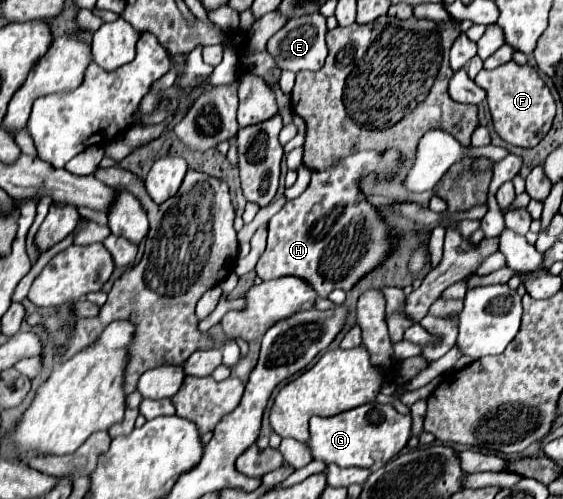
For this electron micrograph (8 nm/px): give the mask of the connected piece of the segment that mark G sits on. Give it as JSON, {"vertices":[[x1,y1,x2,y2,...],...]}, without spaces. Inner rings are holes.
{"vertices":[[364,404,352,408,344,414,336,414,330,418,312,416,310,418,310,440,308,446,312,450,314,460,324,460,326,464,336,462,338,466,358,466,358,468,376,468,400,454,400,450,408,444,412,430,412,418,398,414,392,404]]}

